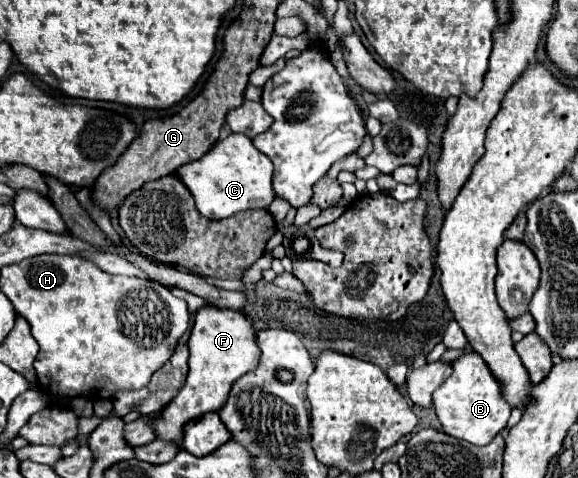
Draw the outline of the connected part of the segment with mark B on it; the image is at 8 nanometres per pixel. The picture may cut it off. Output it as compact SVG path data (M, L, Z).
M469 351L453 361L453 373L433 393L433 407L447 435L469 441L473 445L487 445L493 437L507 427L511 405L503 397L503 385L497 383L491 369L479 353Z

